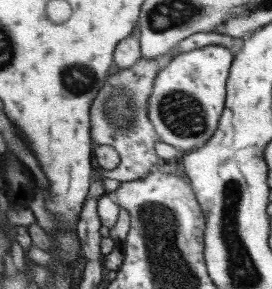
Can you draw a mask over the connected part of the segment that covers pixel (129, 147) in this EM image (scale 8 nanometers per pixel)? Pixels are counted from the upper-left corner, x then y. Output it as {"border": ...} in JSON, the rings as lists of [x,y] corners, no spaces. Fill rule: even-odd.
{"border":[[[177,45],[157,59],[141,57],[136,64],[126,69],[115,69],[102,84],[92,102],[89,112],[90,133],[98,149],[98,164],[104,170],[102,178],[120,182],[134,181],[157,169],[161,160],[154,153],[154,143],[158,141],[148,118],[148,97],[156,72],[168,59],[178,55]]]}

